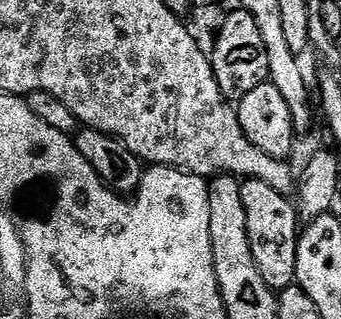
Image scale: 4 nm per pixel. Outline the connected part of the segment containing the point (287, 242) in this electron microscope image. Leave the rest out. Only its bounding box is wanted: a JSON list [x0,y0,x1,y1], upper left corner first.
[240,178,300,292]

